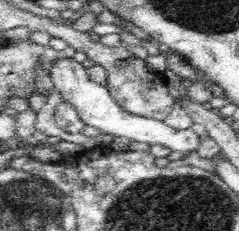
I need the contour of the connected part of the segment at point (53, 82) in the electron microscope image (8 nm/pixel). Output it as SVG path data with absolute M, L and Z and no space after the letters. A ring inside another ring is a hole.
M62 59L52 65L52 70L48 83L62 94L64 102L70 102L76 106L77 113L80 113L80 118L86 122L86 125L92 125L105 134L128 137L130 141L140 141L150 146L163 145L175 152L198 150L200 137L192 128L179 130L170 127L165 121L128 114L121 105L118 105L118 102L114 101L107 87L90 80L87 69L76 59Z

